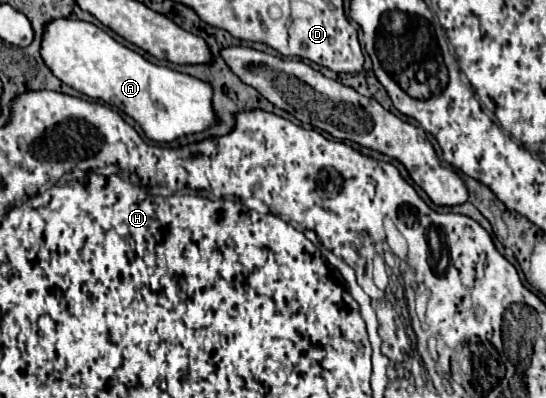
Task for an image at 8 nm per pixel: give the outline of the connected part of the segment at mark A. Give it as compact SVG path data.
M68 18L50 20L44 26L40 56L58 80L62 80L64 84L72 86L74 90L78 90L78 92L82 92L90 98L102 100L108 106L114 106L114 108L126 112L130 118L134 118L144 128L144 132L150 140L172 142L178 136L202 132L214 122L212 88L206 82L202 82L198 78L192 78L188 74L170 70L166 66L156 66L156 64L148 62L138 52L134 52L128 46L116 42L108 32L104 32L102 28L98 28L94 24L88 24L88 22L82 22L82 20L68 20Z

